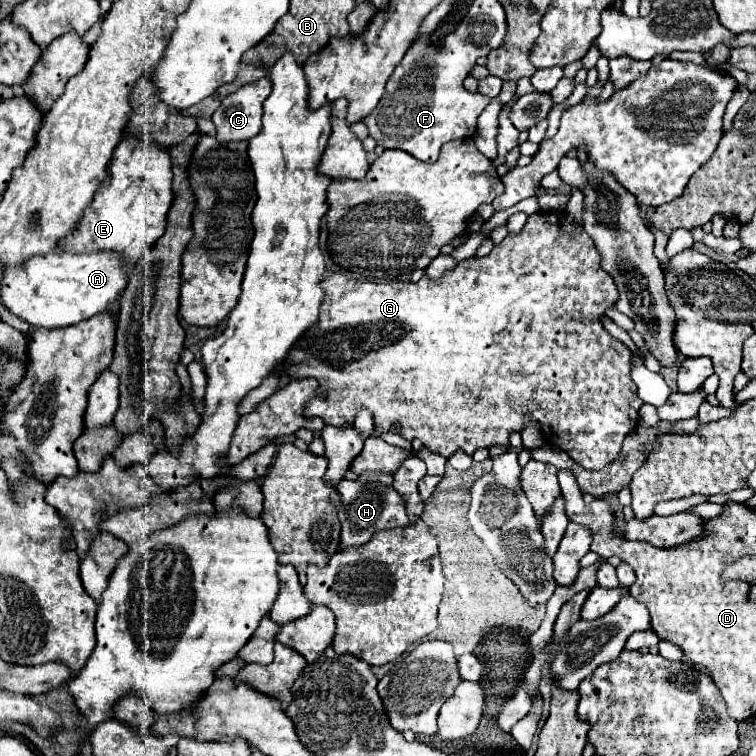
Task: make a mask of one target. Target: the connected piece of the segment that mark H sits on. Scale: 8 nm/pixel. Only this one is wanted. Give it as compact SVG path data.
M340 481L336 485L338 493L340 493L340 525L342 525L342 535L340 535L340 549L344 547L358 547L368 543L374 533L378 531L390 531L390 529L398 529L398 527L406 527L408 523L408 515L404 509L404 501L402 497L396 493L394 487L386 487L380 483L362 483L362 481Z

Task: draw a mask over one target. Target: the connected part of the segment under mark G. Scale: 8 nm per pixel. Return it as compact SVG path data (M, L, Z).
M566 211L562 213L532 213L520 233L510 233L502 243L494 245L494 249L484 257L472 257L462 263L458 263L454 269L446 271L438 279L422 277L420 281L398 281L398 283L364 283L354 281L343 273L334 273L326 279L322 279L324 299L320 305L320 317L318 321L294 343L294 349L284 359L284 365L280 373L286 373L292 379L306 379L312 377L318 381L318 391L304 407L304 417L322 417L326 425L332 427L346 427L354 425L356 413L366 407L372 413L374 419L374 431L376 435L384 435L394 429L394 425L400 425L400 435L406 441L412 441L414 437L424 443L426 449L450 457L458 449L462 449L466 455L472 455L476 449L484 447L510 447L510 433L524 429L524 417L538 423L542 429L542 435L548 443L560 445L578 465L584 469L598 471L606 465L610 465L622 447L624 437L634 431L638 425L638 409L644 405L644 401L636 393L636 385L630 377L632 373L632 351L620 343L616 337L612 337L602 327L602 317L606 315L608 307L614 307L618 301L618 289L614 283L614 277L610 277L600 267L600 253L588 237L588 233L582 229L580 223L574 221Z

